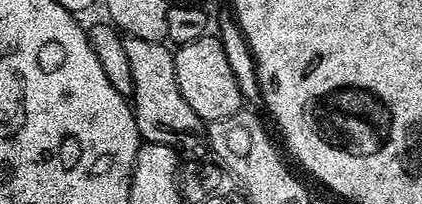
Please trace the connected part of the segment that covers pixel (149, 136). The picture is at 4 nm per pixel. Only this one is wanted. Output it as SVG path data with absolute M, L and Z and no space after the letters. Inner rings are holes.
M132 35L124 38L125 53L129 56L129 65L135 74L133 92L133 110L135 124L140 136L148 143L170 143L180 145L204 134L205 121L189 109L189 101L181 97L177 85L175 57L172 48L166 42L145 41Z

